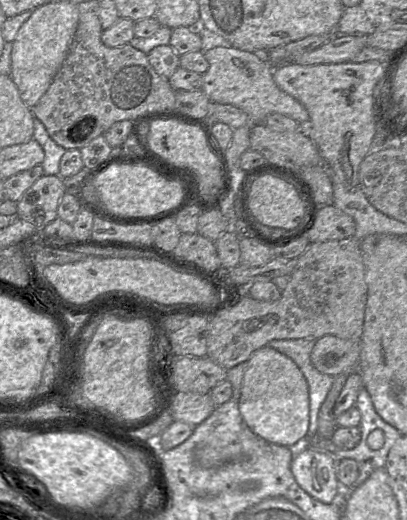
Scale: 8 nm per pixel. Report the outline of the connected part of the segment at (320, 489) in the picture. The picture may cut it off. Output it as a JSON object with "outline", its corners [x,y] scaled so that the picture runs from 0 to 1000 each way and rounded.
{"outline":[[[749,860],[715,887],[715,908],[732,933],[774,960],[808,969],[848,969],[828,946],[826,883],[821,877]]]}

